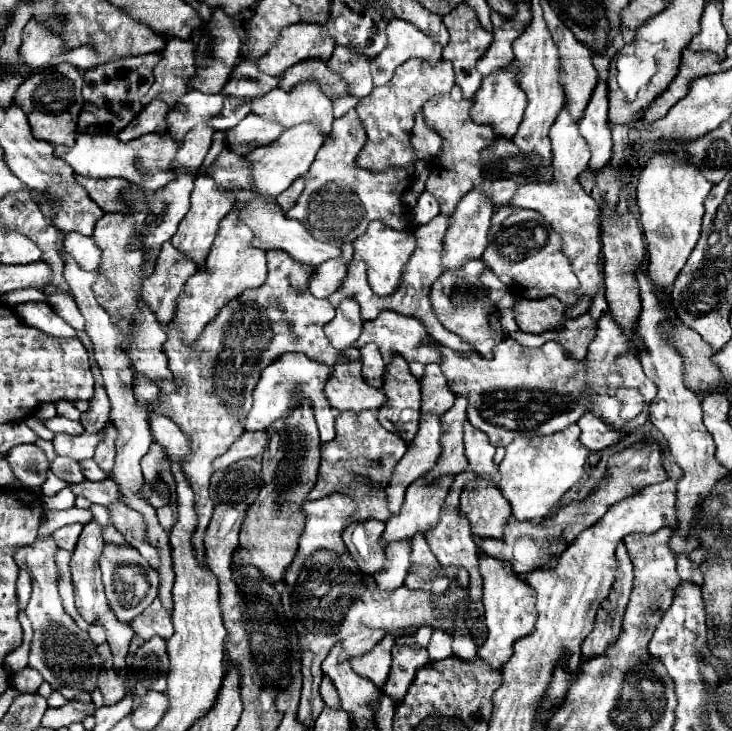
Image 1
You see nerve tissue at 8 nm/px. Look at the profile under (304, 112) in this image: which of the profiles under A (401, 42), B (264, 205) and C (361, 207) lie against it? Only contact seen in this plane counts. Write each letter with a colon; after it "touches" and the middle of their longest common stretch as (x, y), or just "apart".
A: apart
B: apart
C: touches (331, 127)

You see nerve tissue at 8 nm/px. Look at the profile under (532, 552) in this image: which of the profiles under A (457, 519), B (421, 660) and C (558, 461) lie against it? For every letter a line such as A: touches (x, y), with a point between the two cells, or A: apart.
A: touches (477, 544)
B: apart
C: touches (533, 520)

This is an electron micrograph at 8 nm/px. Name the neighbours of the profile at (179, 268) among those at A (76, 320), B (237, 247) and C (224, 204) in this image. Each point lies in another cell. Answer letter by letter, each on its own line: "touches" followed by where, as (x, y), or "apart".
A: apart
B: touches (179, 294)
C: touches (183, 253)

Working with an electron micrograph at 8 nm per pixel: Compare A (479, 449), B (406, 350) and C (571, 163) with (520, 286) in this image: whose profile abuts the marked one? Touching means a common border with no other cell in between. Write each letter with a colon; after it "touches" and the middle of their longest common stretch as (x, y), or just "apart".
A: apart
B: apart
C: touches (559, 241)

